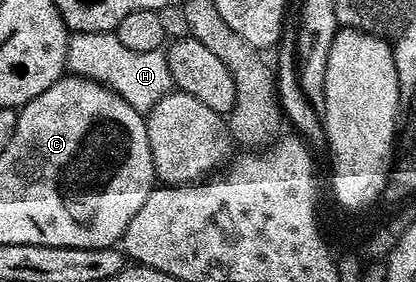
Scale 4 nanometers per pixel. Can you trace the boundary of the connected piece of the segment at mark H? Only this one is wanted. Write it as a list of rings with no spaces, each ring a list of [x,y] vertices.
[[[74,32],[70,34],[66,49],[66,70],[80,78],[91,78],[101,86],[116,92],[132,108],[143,112],[150,111],[174,86],[168,72],[168,60],[162,50],[156,52],[131,52],[120,44],[117,33]]]

